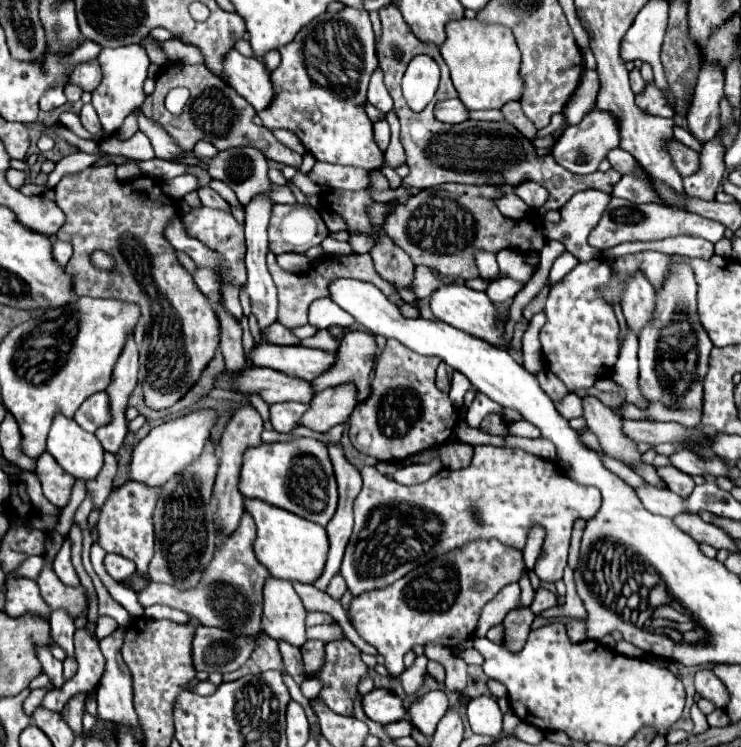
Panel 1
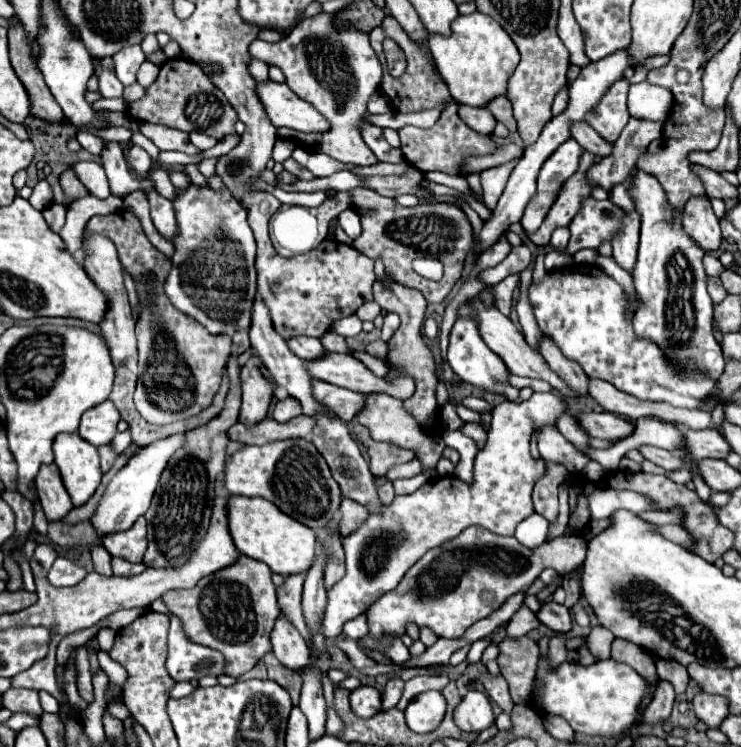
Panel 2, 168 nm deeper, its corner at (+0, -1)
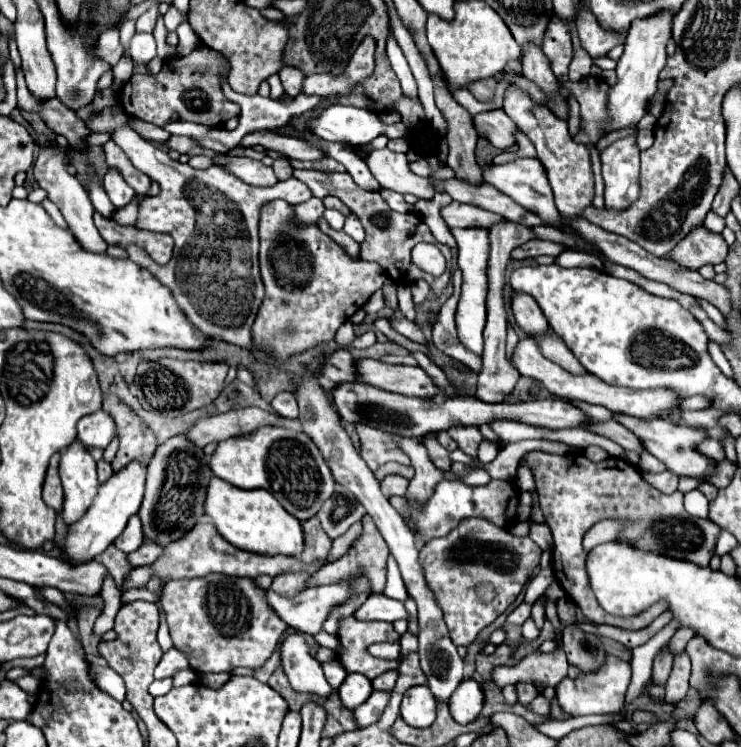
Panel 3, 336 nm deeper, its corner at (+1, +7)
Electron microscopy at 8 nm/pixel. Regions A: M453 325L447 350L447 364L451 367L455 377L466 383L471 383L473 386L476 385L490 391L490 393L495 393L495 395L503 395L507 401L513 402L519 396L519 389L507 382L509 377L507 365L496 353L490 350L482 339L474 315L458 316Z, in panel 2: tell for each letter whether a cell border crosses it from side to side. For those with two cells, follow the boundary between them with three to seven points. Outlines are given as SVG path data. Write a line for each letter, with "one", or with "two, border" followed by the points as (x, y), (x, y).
A: one

